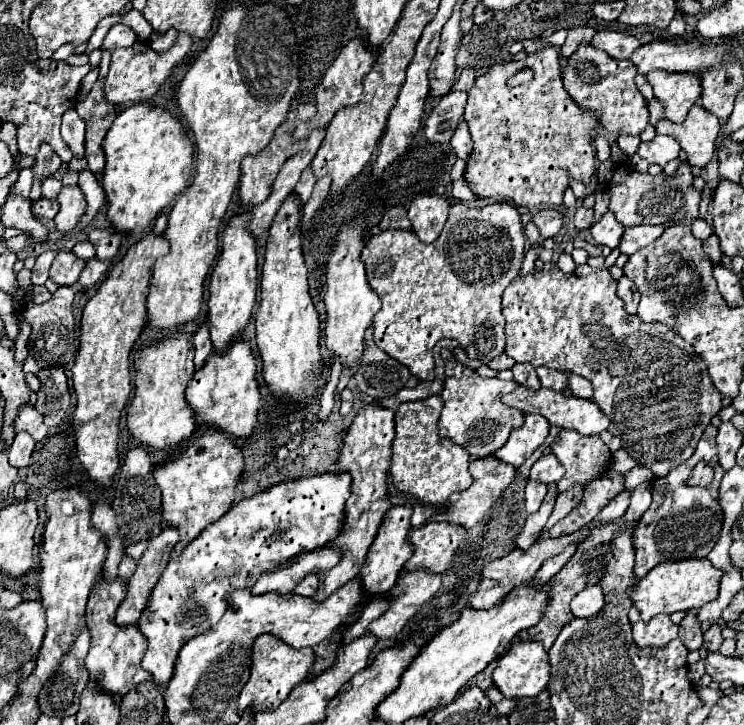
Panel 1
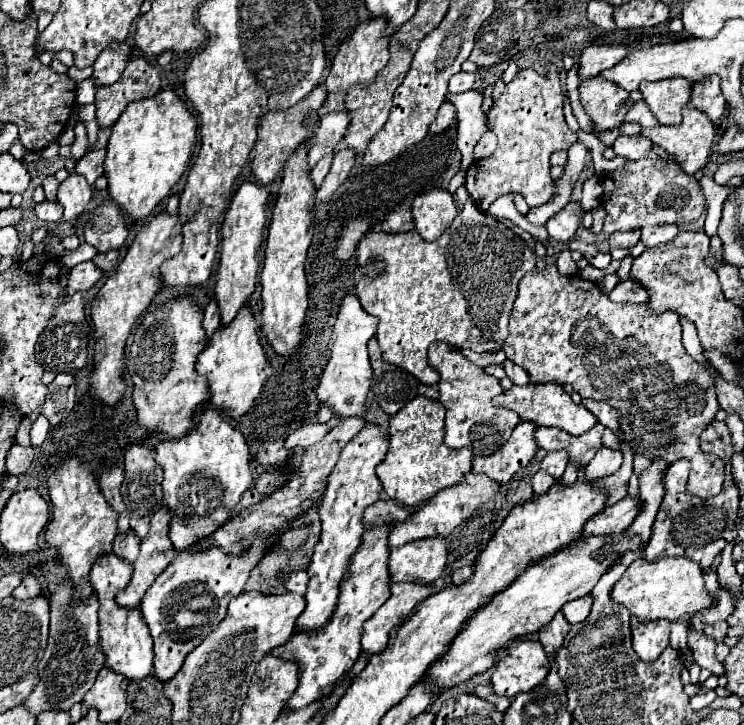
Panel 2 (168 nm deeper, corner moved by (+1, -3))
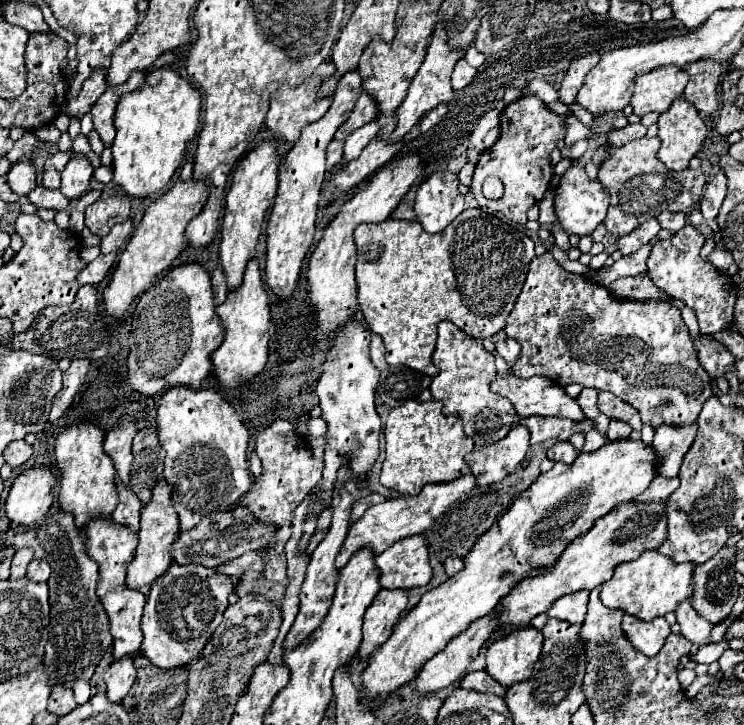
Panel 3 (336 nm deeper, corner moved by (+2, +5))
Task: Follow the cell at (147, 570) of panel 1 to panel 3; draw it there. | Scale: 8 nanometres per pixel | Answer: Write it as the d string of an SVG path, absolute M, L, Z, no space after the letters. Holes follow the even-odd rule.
M162 479L156 483L152 491L152 499L142 507L140 515L140 531L138 531L138 547L134 551L132 561L126 567L126 585L132 589L140 589L146 583L152 583L154 579L162 577L164 571L172 565L170 557L170 547L178 537L178 513L172 503L172 493L168 483Z

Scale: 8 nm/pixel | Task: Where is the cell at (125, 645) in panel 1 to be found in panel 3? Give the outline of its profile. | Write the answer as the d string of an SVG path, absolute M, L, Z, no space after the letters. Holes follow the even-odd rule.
M92 519L92 523L88 525L86 551L88 551L88 557L100 565L98 597L110 617L110 625L112 625L110 631L114 637L114 657L116 659L124 655L136 655L142 643L140 619L142 619L146 597L140 591L126 587L126 565L132 561L136 545L138 545L138 535L130 527L124 527L112 519Z

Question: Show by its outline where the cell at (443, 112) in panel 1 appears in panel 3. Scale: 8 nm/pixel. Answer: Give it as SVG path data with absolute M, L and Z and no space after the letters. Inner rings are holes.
M442 103L442 105L438 105L438 107L434 107L432 111L428 111L424 117L422 117L422 121L420 121L420 125L418 125L418 129L420 129L420 133L426 133L430 127L434 127L442 117L444 117L444 113L448 111L448 107Z

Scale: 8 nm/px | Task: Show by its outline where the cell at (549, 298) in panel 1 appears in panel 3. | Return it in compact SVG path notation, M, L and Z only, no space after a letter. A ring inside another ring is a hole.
M550 251L532 259L526 283L506 319L504 331L522 345L516 363L508 363L516 377L540 375L560 383L562 387L580 383L584 387L596 387L600 391L614 393L622 401L636 407L642 415L642 421L654 427L662 423L694 423L704 401L714 395L710 387L710 375L704 371L704 367L700 367L688 327L674 305L658 301L620 301L612 297L606 287L590 283L584 275L574 275L562 269Z

